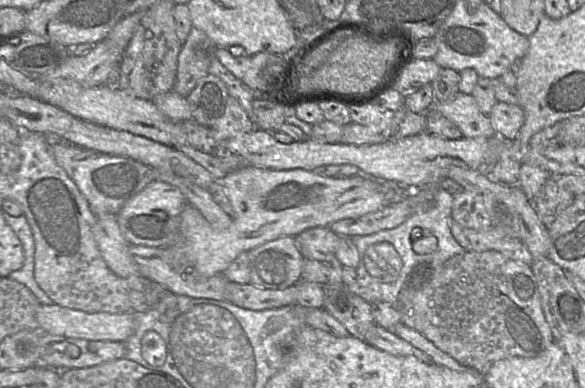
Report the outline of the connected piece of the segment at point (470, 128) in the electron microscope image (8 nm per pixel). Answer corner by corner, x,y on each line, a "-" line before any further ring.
458,92
454,99
447,102
435,101
426,112
420,113
427,118
431,109
438,110
452,121
466,138
490,139
497,135
489,115
482,113
471,94

